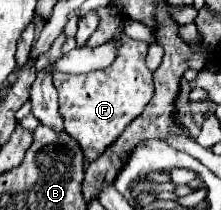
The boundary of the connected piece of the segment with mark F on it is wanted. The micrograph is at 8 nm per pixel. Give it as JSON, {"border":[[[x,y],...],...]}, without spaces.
{"border":[[[117,31],[111,41],[117,45],[117,57],[109,67],[83,75],[53,75],[53,85],[59,93],[59,109],[65,119],[65,131],[79,141],[89,161],[99,157],[101,151],[109,147],[137,115],[141,115],[143,107],[153,97],[153,77],[145,67],[149,43],[131,39],[123,31]]]}

